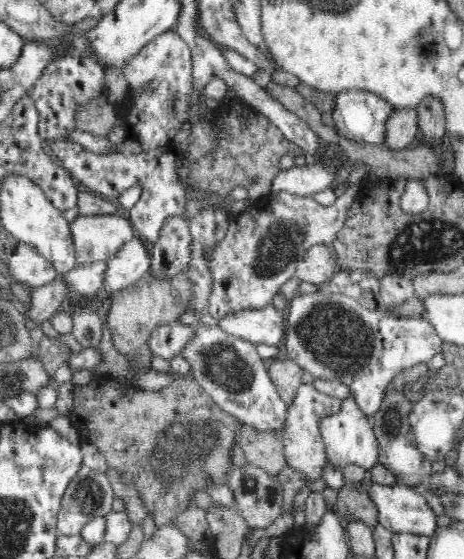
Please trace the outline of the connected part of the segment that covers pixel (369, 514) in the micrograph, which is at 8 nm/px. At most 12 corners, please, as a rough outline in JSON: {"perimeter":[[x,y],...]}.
{"perimeter":[[347,485],[333,510],[343,523],[373,529],[376,507],[365,492]]}

